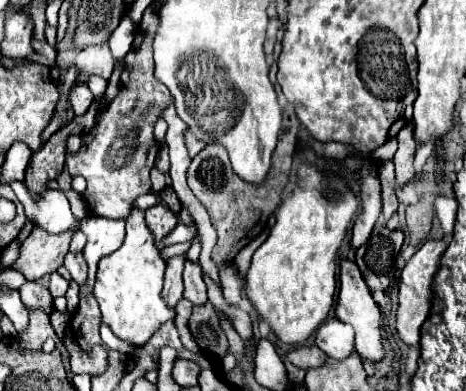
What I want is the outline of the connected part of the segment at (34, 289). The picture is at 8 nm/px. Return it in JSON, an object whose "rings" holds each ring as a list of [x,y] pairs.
{"rings":[[[23,283],[19,287],[19,295],[21,295],[21,301],[23,305],[29,309],[29,311],[45,311],[45,313],[53,313],[53,297],[49,293],[47,287],[39,285],[39,283]]]}

